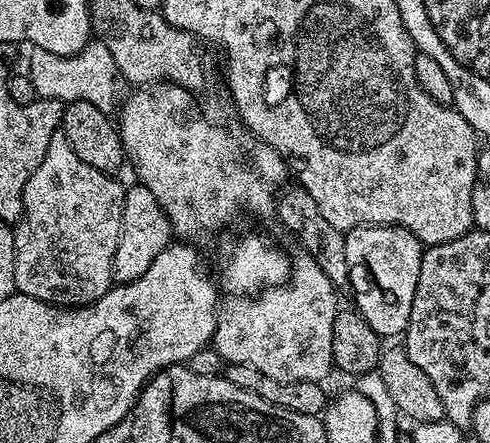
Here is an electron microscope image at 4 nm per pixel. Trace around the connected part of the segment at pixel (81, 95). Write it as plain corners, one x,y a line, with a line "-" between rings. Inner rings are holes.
98,40
88,42
86,50
73,58
57,56
53,52
32,49
31,59
25,66
25,73
33,80
33,88
40,98
56,98
61,103
88,102
101,112
111,114
116,109
121,87
121,75
117,64
113,64
113,56
109,56
109,48

